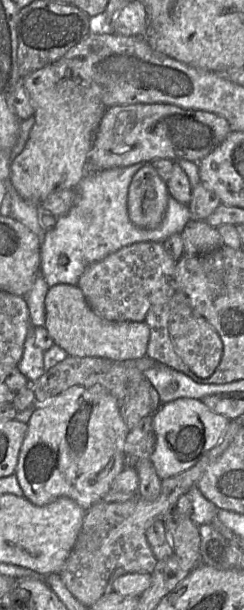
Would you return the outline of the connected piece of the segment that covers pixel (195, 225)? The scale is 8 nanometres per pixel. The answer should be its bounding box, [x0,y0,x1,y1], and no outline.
[180,219,224,256]

